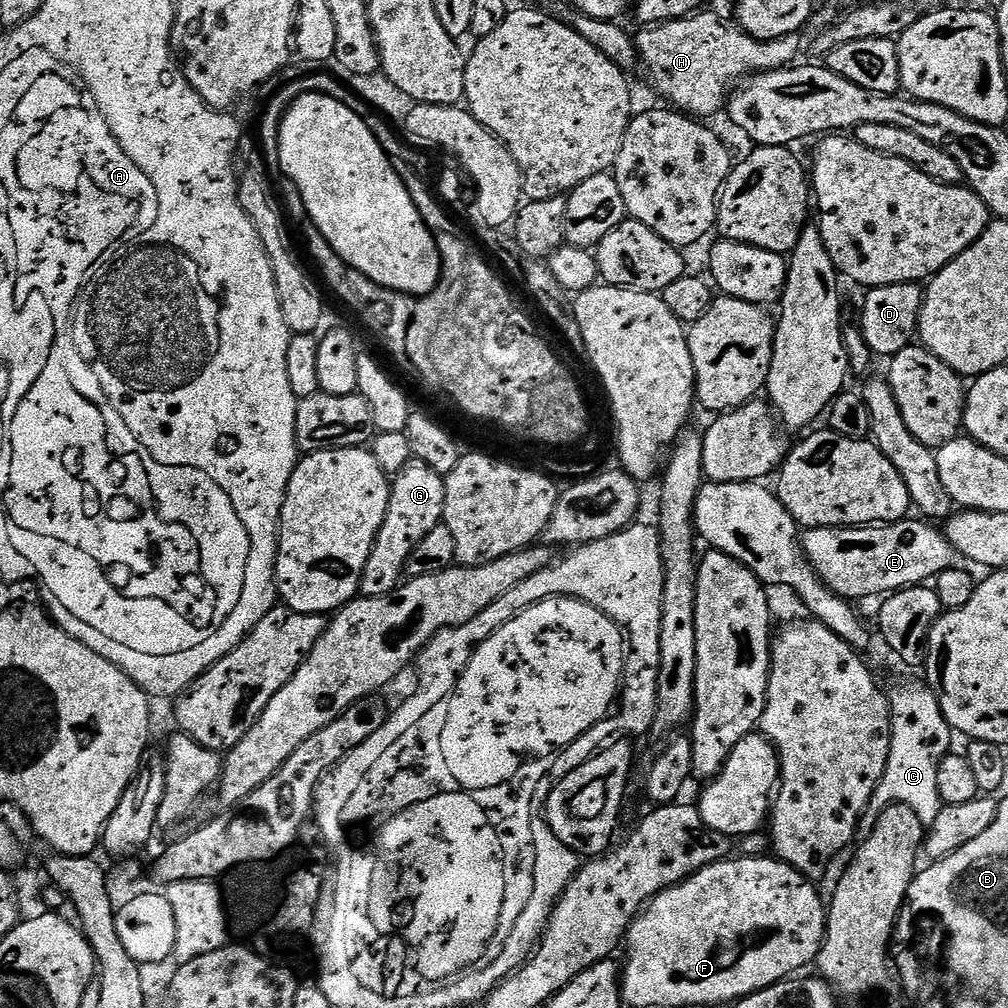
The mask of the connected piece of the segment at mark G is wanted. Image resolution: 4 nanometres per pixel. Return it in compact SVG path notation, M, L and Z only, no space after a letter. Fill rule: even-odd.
M412 459L391 481L392 493L386 506L386 518L376 535L370 558L366 558L366 570L362 570L359 595L366 598L382 598L396 591L405 579L410 554L444 519L446 486L444 476L428 468L426 462Z

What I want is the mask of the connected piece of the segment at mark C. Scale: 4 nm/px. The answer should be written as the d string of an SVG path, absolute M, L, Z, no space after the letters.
M927 683L900 684L893 692L887 693L888 704L892 707L894 731L892 734L892 754L884 781L877 788L870 807L860 817L858 829L861 837L869 836L874 830L876 819L891 804L905 804L918 814L924 825L930 825L944 808L944 799L938 794L938 766L949 755L954 737L954 729L946 722L942 706Z

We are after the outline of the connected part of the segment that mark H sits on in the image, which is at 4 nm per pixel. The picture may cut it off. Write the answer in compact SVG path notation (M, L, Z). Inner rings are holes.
M701 10L683 20L667 20L664 24L645 27L644 33L635 37L639 63L648 67L653 86L669 100L667 103L673 109L683 110L696 118L708 118L704 116L714 115L719 108L721 111L737 82L753 74L776 72L795 65L796 55L804 48L803 35L759 40L746 34L735 19L728 17L727 20L708 11Z

